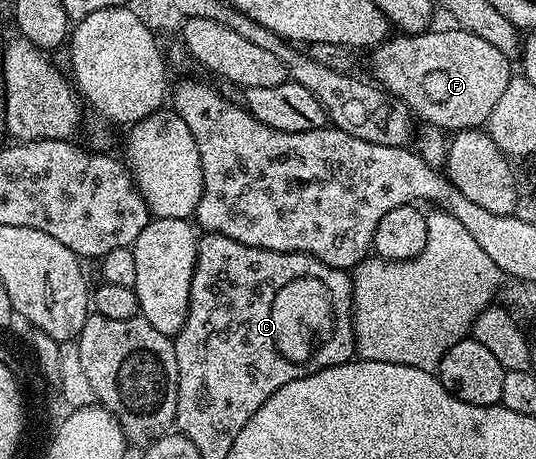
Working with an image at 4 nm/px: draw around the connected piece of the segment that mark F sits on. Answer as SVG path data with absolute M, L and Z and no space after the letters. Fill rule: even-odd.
M431 28L423 34L392 36L382 45L373 47L371 54L374 55L370 58L370 66L374 69L373 81L393 98L404 100L415 119L422 121L423 118L423 123L437 126L443 132L485 127L512 77L511 59L506 58L504 52L496 48L496 44L488 44L488 40L467 30L453 29Z

